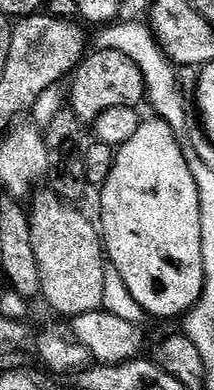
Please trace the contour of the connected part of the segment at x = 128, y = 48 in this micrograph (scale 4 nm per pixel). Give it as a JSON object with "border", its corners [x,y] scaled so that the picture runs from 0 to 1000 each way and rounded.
{"border":[[[579,51],[528,59],[491,69],[458,92],[458,115],[472,126],[528,133],[598,151],[640,169],[645,185],[673,203],[682,221],[687,264],[706,267],[715,287],[743,305],[771,310],[827,354],[864,356],[879,297],[850,267],[850,246],[832,226],[827,177],[794,162],[776,141],[748,128],[738,110],[724,108],[720,90],[701,82],[687,59],[636,51],[579,56]]]}

